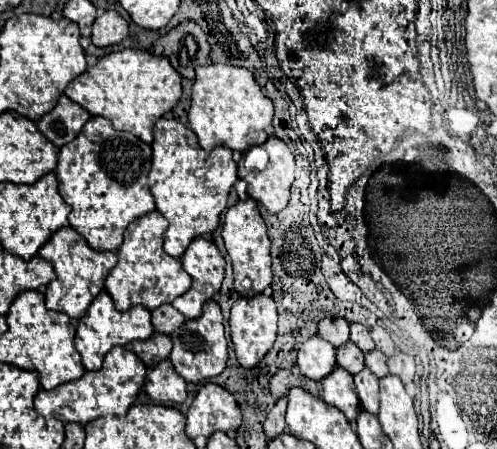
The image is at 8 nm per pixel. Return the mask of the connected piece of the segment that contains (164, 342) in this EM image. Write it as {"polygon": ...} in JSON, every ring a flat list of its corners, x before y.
{"polygon":[[154,333,146,341,134,341,130,347,148,367,154,367,158,361,168,359,168,355,172,351,172,341,164,333]]}

